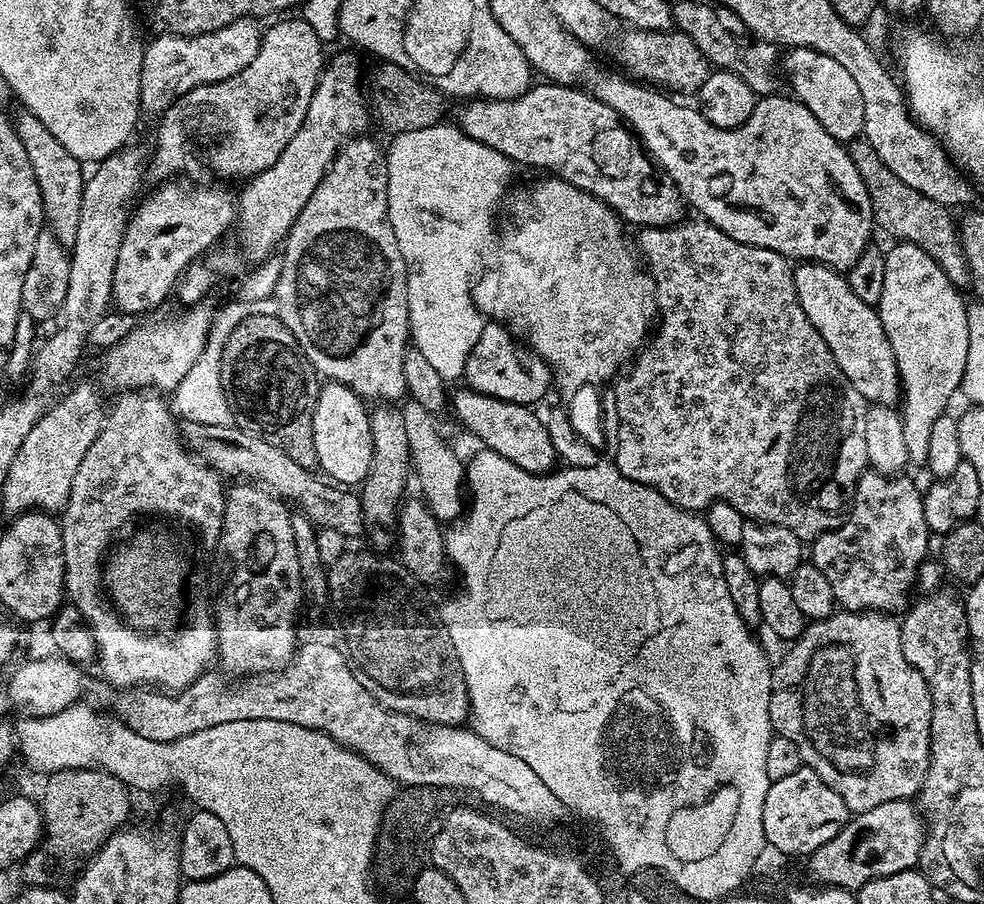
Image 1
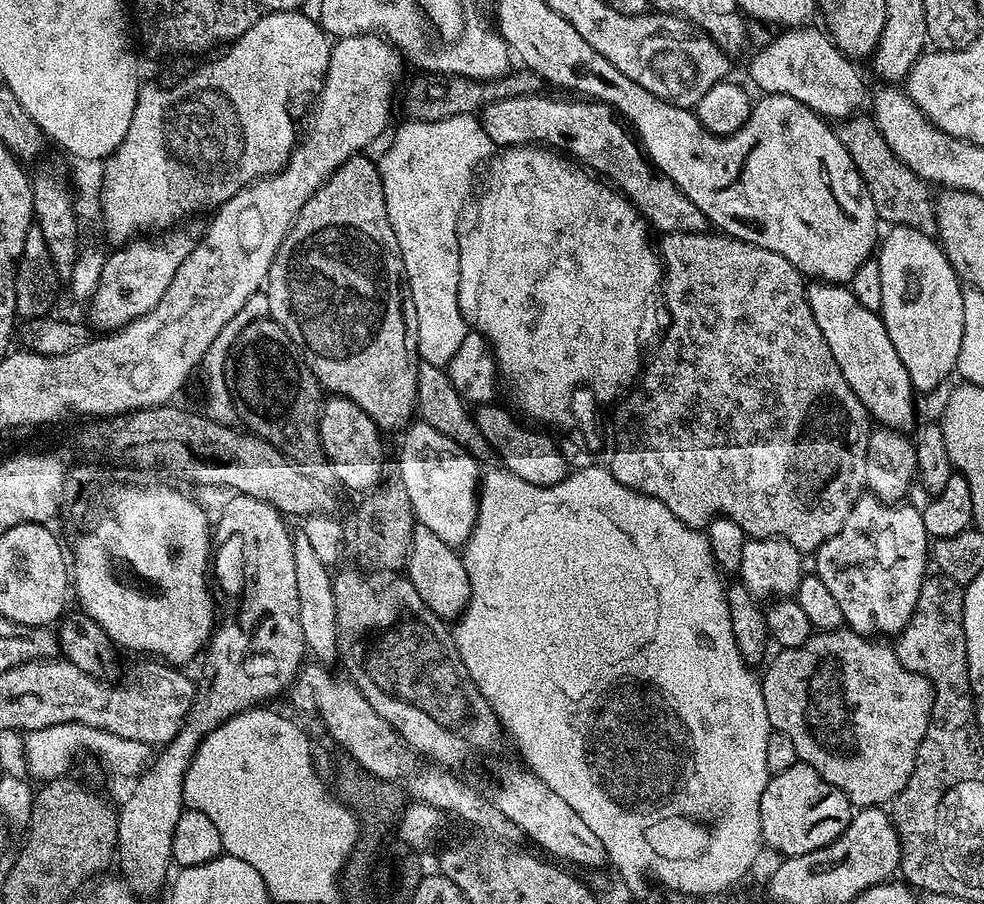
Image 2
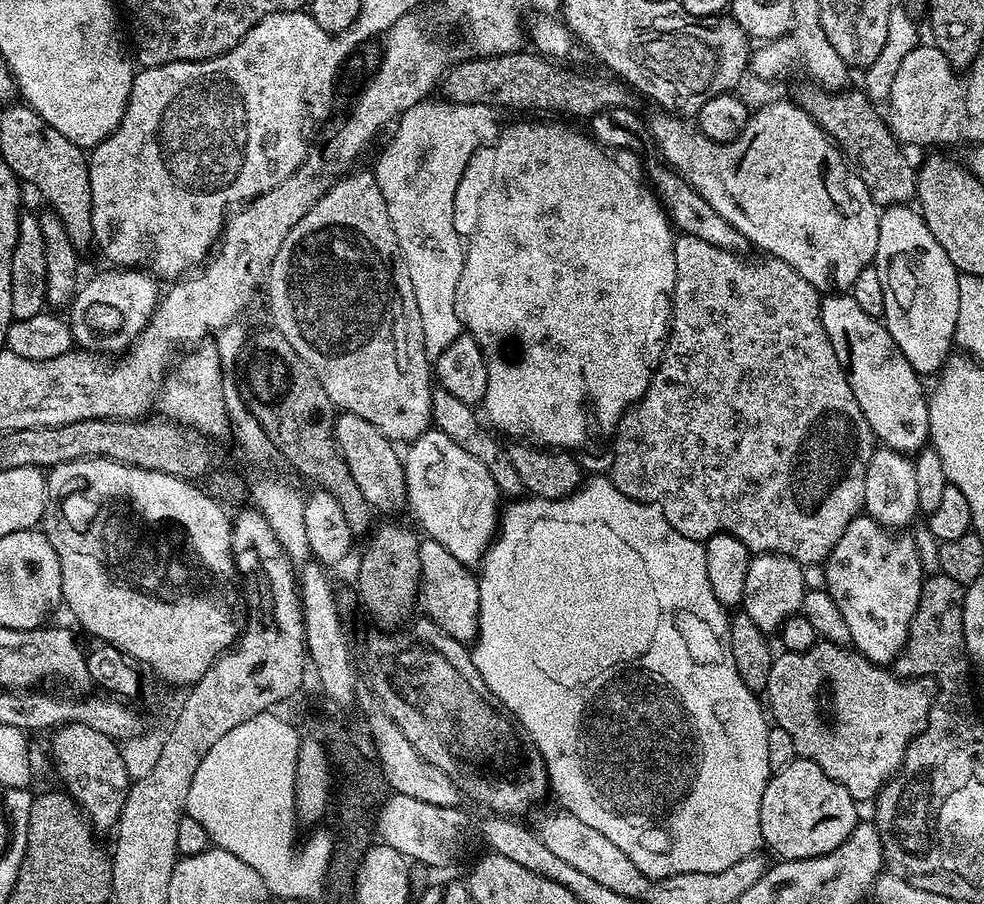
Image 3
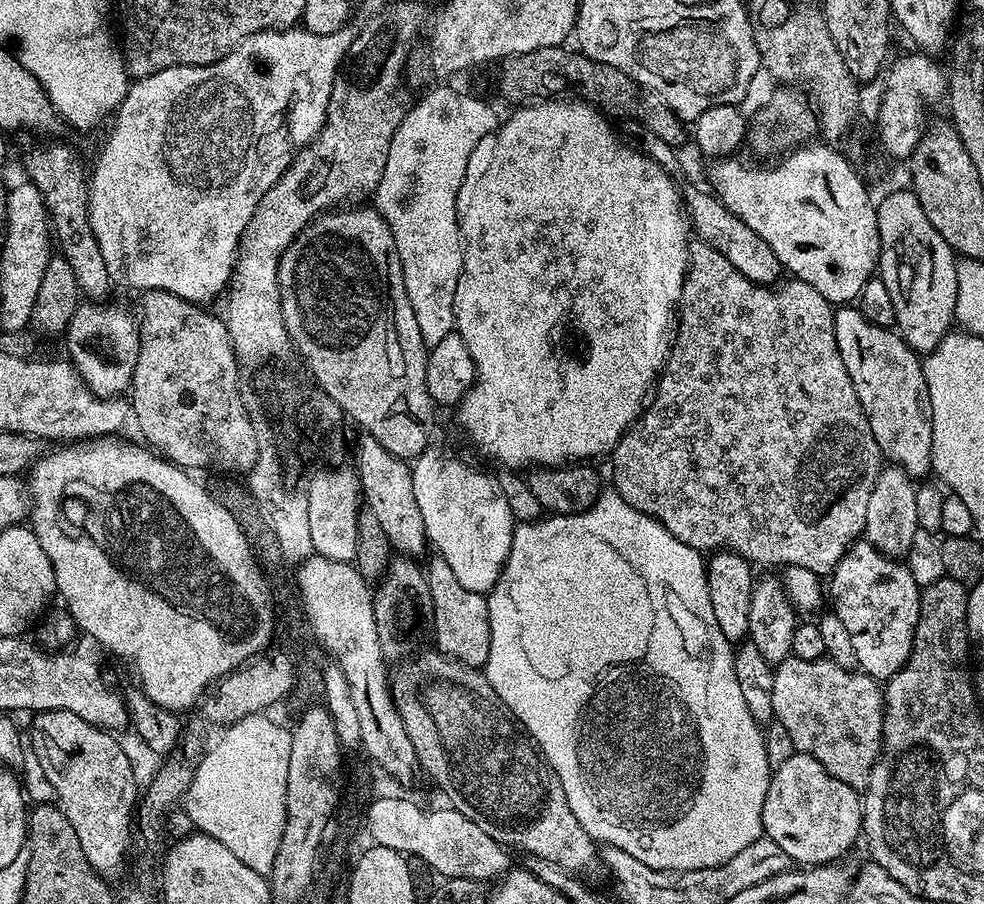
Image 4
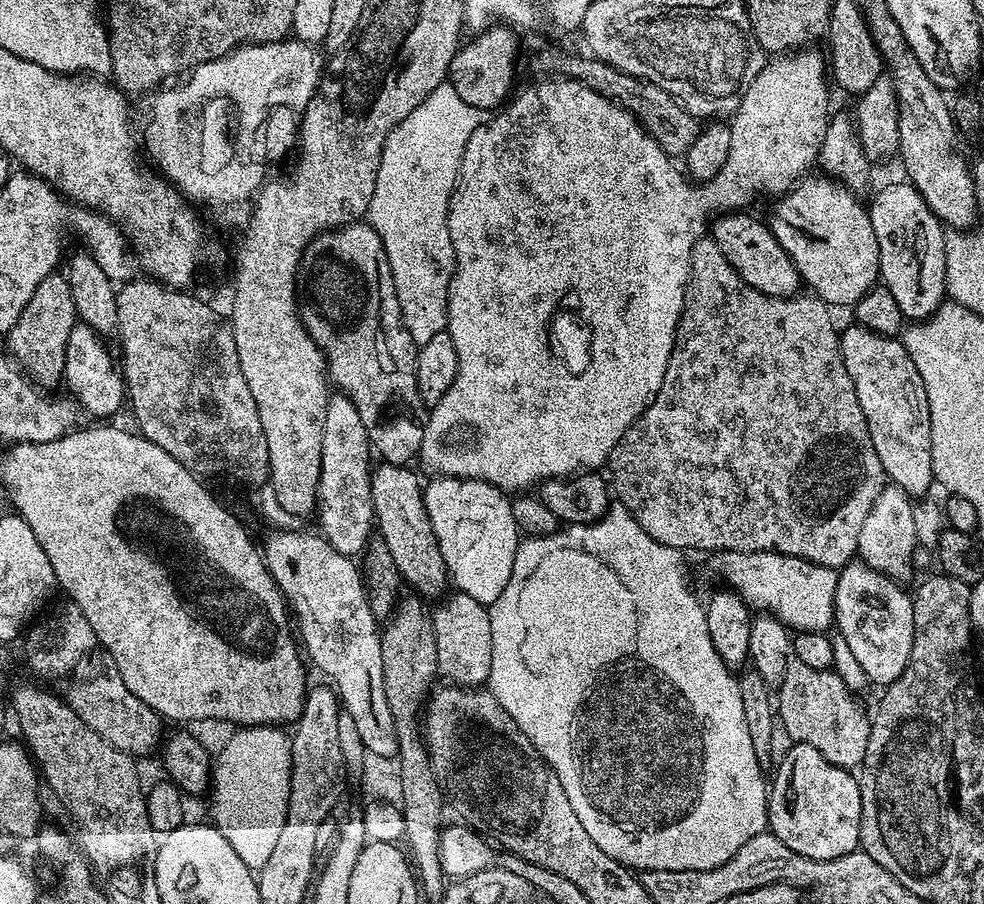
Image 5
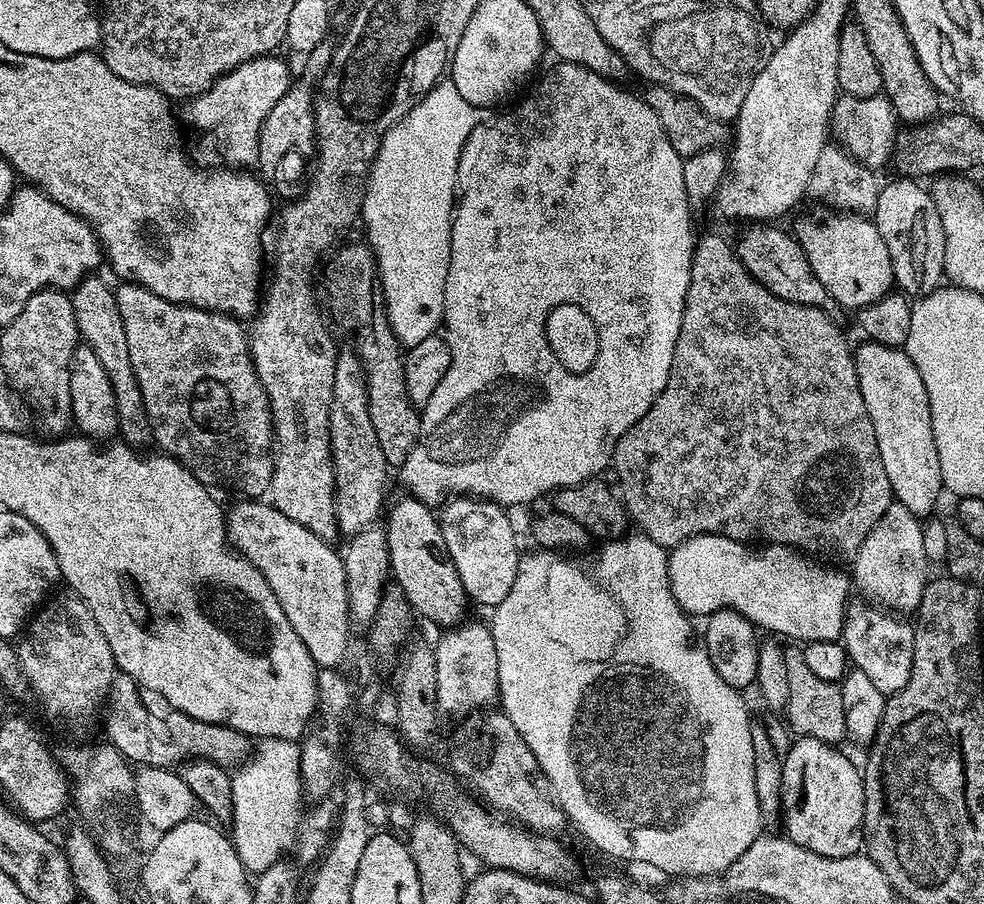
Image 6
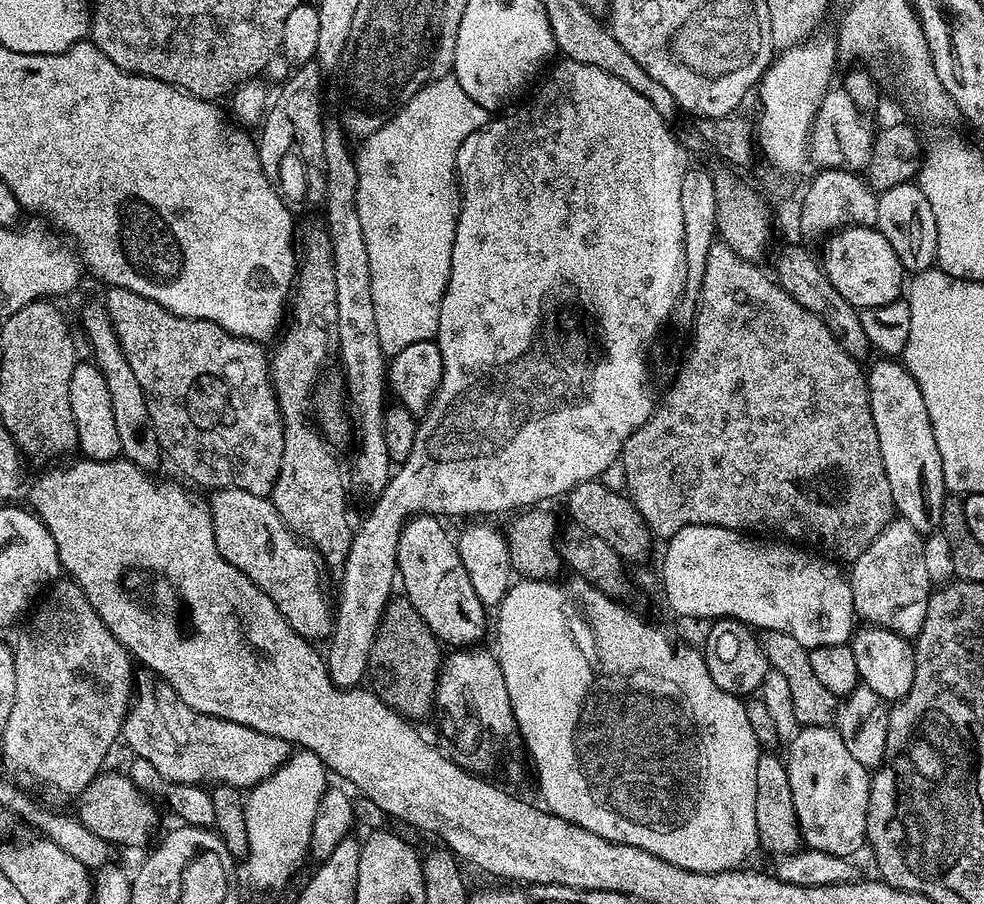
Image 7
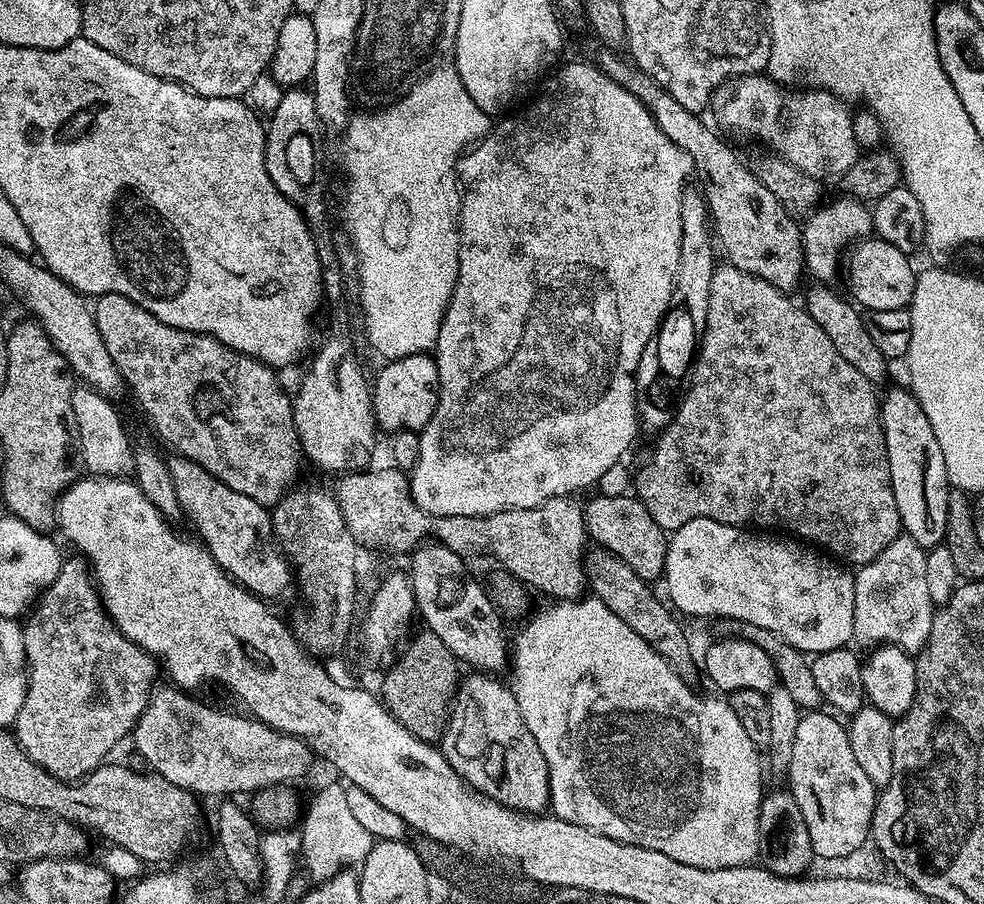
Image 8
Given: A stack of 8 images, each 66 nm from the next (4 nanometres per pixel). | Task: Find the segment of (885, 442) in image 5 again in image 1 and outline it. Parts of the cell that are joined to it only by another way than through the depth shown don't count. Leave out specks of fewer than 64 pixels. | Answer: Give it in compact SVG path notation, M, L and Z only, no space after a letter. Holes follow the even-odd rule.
M800 262L795 265L792 277L794 286L798 290L798 302L802 310L806 310L806 318L814 322L818 334L826 338L826 346L830 346L830 354L834 354L834 362L850 378L850 386L862 394L862 398L872 404L895 405L902 396L900 371L898 362L894 358L894 350L890 346L890 338L886 338L886 330L880 321L880 313L873 305L861 302L850 290L847 279L834 268L827 268L824 264Z

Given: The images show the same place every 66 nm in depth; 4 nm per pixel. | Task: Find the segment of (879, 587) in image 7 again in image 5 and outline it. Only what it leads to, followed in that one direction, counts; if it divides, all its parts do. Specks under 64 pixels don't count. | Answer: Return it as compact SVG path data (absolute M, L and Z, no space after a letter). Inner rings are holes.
M885 483L878 494L866 522L862 522L862 534L858 534L856 547L859 559L874 570L889 576L891 580L905 582L912 576L912 559L918 553L918 541L914 534L913 497L907 496L894 483Z

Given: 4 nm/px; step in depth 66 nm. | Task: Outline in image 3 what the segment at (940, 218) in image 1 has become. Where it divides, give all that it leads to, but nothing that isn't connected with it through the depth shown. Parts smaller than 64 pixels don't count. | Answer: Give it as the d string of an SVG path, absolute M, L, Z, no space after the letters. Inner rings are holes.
M807 86L808 88L796 88L790 93L791 99L824 133L832 139L833 144L844 153L849 164L856 169L856 173L862 178L862 182L870 190L870 198L877 206L891 206L894 204L908 204L917 199L916 181L917 169L908 161L905 149L892 133L891 127L883 115L876 113L874 105L868 101L864 92L852 92L853 90L841 90L829 92L826 88Z

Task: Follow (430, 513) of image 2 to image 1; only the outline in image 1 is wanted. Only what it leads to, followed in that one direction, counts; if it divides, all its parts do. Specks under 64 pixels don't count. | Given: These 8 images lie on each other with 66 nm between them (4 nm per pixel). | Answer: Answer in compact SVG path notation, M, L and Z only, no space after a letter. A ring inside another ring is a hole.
M409 397L400 406L404 425L408 435L411 469L422 488L421 497L428 508L441 522L454 522L461 517L464 510L464 483L466 480L466 466L455 452L444 442L438 434L434 424L435 415L422 407L419 402Z

